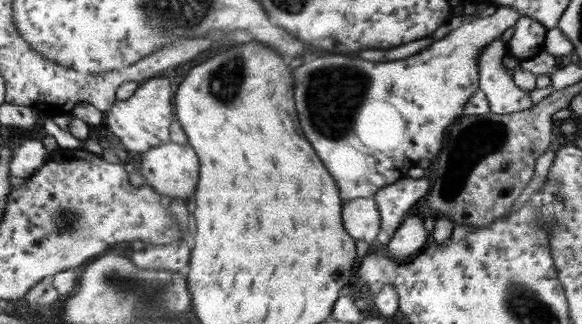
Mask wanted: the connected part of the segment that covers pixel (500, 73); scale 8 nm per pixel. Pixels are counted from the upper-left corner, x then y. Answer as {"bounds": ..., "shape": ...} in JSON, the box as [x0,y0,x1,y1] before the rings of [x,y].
{"bounds":[478,37,533,115],"shape":[[[499,37],[486,45],[478,58],[479,88],[486,94],[491,111],[499,115],[524,111],[533,106],[530,91],[520,89],[502,64],[506,55],[506,44]]]}

